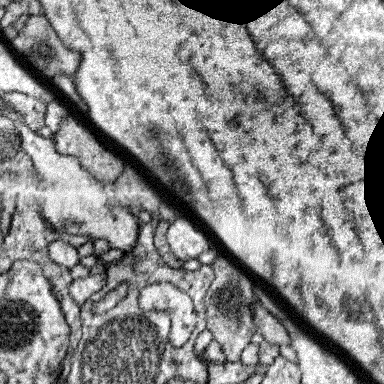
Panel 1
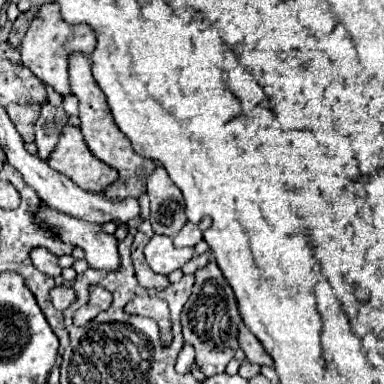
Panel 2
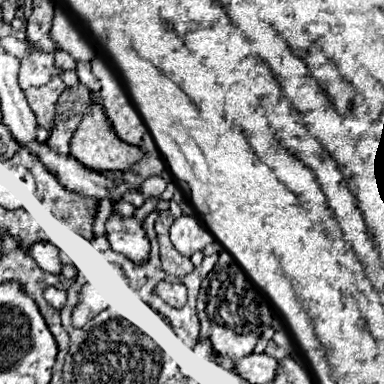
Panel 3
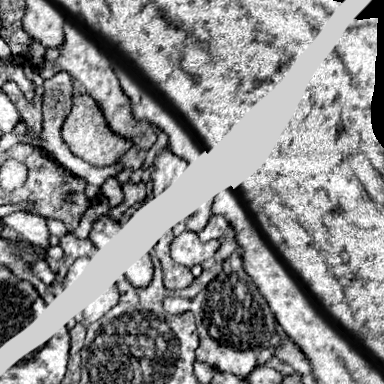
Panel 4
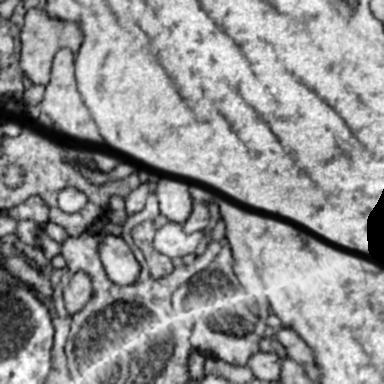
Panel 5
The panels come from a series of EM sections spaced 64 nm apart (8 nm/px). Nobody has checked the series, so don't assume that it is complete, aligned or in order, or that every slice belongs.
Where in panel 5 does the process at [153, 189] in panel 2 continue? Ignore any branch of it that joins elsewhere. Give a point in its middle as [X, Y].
[173, 193]

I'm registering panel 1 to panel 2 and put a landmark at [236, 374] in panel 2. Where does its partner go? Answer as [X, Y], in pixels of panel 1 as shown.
[258, 357]

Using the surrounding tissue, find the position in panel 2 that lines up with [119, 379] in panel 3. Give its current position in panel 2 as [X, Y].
[116, 379]

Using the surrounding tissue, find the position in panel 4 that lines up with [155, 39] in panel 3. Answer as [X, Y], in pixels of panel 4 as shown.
[134, 43]

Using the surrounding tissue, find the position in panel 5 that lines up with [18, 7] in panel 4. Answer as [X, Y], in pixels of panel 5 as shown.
[8, 51]

